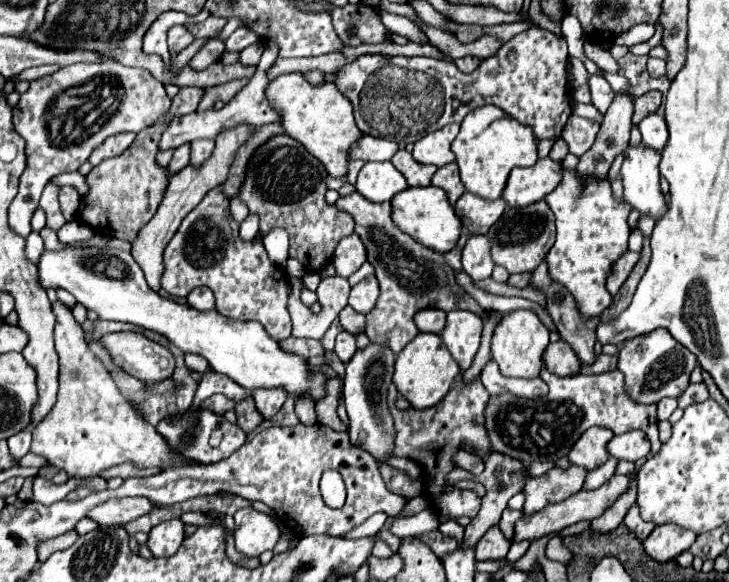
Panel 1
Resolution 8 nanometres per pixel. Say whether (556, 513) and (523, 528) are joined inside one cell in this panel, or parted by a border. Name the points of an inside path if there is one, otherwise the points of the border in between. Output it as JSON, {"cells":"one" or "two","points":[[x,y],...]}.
{"cells":"one","points":[[537,518]]}

